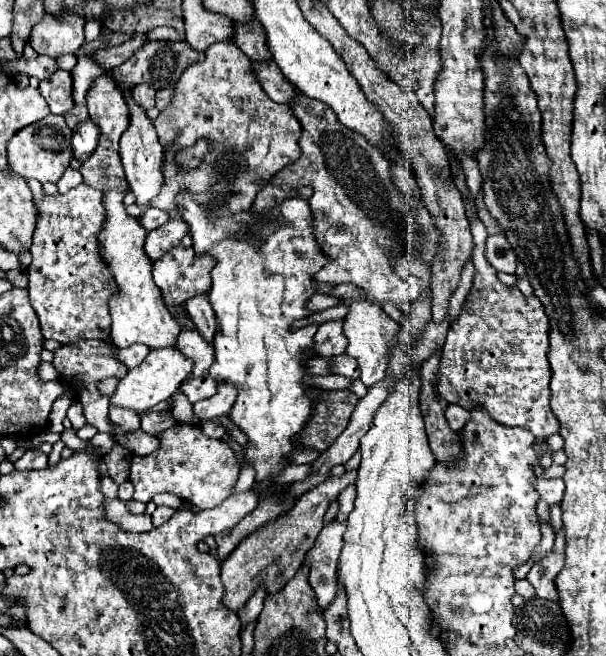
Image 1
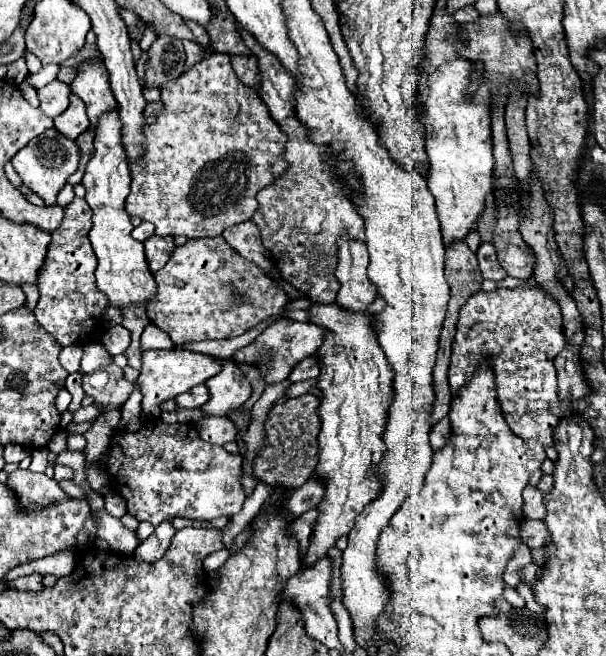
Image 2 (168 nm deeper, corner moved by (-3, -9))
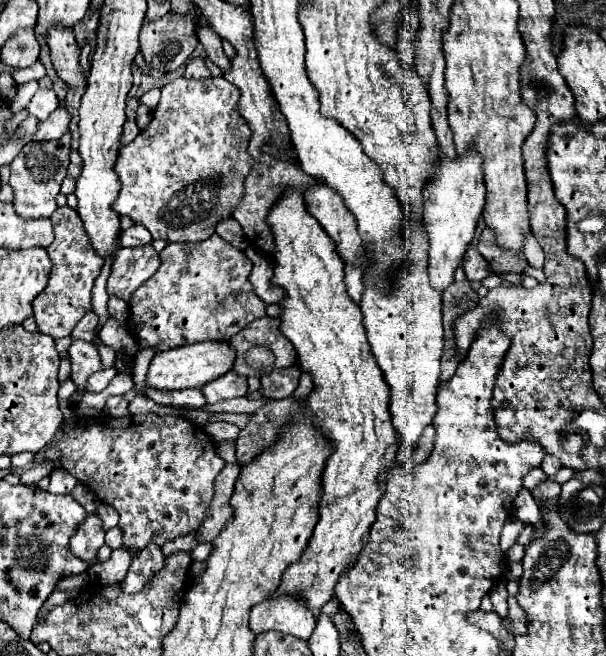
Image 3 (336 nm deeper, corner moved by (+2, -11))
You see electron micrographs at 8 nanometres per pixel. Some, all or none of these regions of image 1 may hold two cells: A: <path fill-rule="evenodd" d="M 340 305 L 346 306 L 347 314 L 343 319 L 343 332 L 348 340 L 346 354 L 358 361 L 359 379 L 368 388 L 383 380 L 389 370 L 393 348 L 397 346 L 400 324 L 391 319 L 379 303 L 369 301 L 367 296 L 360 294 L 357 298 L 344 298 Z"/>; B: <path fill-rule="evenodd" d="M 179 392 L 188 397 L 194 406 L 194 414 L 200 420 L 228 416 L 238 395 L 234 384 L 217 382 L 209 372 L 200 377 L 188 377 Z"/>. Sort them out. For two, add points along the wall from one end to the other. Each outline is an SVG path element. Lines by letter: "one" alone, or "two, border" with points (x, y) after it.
A: one
B: two, border (217, 382), (212, 396), (192, 403)

